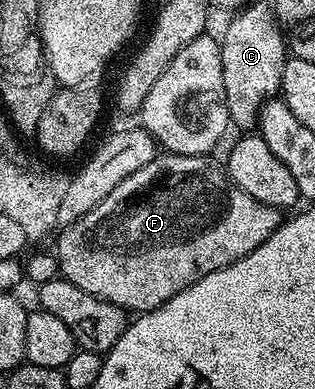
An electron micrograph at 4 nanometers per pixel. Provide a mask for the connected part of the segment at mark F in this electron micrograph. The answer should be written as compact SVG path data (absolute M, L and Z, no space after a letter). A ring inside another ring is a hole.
M158 154L142 170L134 170L94 210L67 225L56 240L54 255L63 279L74 282L78 290L94 294L94 298L114 302L132 314L149 312L165 304L174 294L194 286L206 274L222 270L258 250L282 223L281 209L266 206L258 198L250 198L228 176L223 167L211 164L208 156Z

